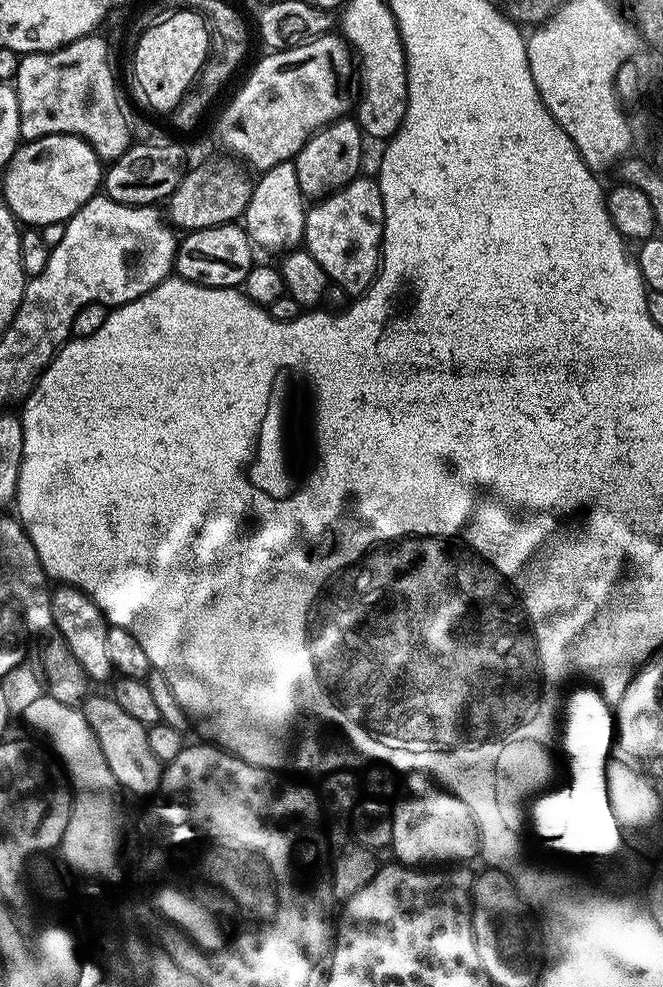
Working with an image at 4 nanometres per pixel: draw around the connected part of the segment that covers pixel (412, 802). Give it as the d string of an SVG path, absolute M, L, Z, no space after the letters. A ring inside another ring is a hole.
M435 783L420 784L413 796L405 800L395 801L392 809L394 834L390 845L395 859L401 864L409 866L427 865L427 860L444 860L440 862L472 862L480 856L480 831L478 822L462 802L449 792L447 788Z

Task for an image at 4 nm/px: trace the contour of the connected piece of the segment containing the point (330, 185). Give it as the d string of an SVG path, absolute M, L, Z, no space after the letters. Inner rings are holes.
M341 118L333 124L327 124L321 132L316 132L302 146L302 150L294 157L296 173L298 174L298 186L306 198L323 198L332 195L340 188L344 188L350 181L361 175L360 163L364 160L364 142L366 136L357 121L352 118Z

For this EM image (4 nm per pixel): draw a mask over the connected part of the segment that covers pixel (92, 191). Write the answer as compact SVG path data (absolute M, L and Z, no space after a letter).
M40 136L19 145L16 153L3 169L4 192L2 198L7 202L17 221L24 226L43 226L54 222L67 222L71 216L102 188L102 161L85 140L77 136Z

